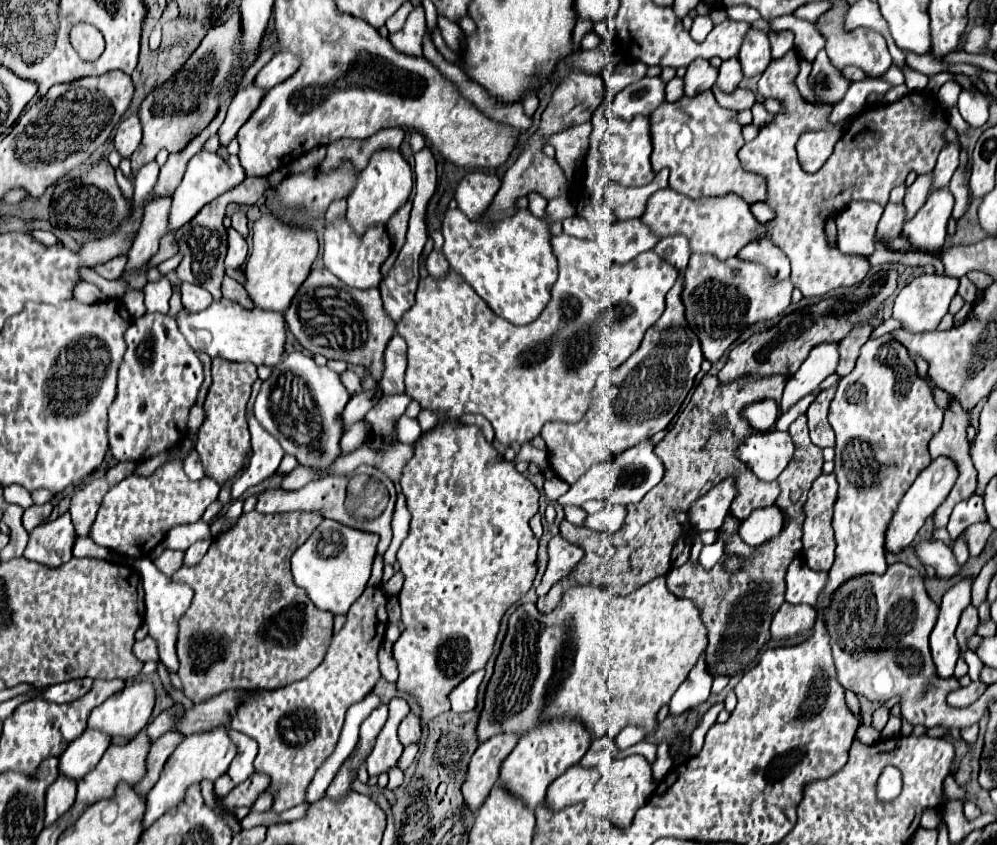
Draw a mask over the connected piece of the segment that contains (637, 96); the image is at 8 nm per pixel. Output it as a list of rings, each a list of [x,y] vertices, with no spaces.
[[[645,76],[639,82],[623,88],[613,96],[613,104],[609,108],[609,116],[619,116],[631,120],[637,114],[651,114],[665,102],[665,82],[661,76]]]

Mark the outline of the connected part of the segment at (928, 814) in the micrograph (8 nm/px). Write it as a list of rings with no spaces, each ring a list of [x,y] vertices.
[[[926,809],[921,816],[923,828],[935,828],[941,822],[941,813],[938,809]]]

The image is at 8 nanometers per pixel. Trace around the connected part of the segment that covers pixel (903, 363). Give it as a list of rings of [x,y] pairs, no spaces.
[[[891,334],[881,338],[867,340],[861,346],[861,354],[857,358],[855,368],[841,378],[835,398],[829,408],[829,424],[835,430],[835,476],[839,482],[839,494],[835,502],[833,514],[833,530],[837,540],[835,562],[829,570],[829,582],[823,594],[831,594],[839,588],[841,582],[865,574],[875,572],[883,574],[887,570],[885,560],[885,530],[897,510],[903,494],[915,482],[917,474],[931,464],[929,456],[929,440],[939,432],[943,424],[943,410],[935,404],[929,384],[917,374],[915,362],[907,354],[905,346],[899,346]]]

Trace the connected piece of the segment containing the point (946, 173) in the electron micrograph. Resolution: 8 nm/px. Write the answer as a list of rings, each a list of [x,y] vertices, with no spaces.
[[[949,144],[941,150],[939,158],[937,158],[937,166],[933,170],[933,190],[941,190],[949,184],[953,172],[959,166],[959,146],[957,144]]]

